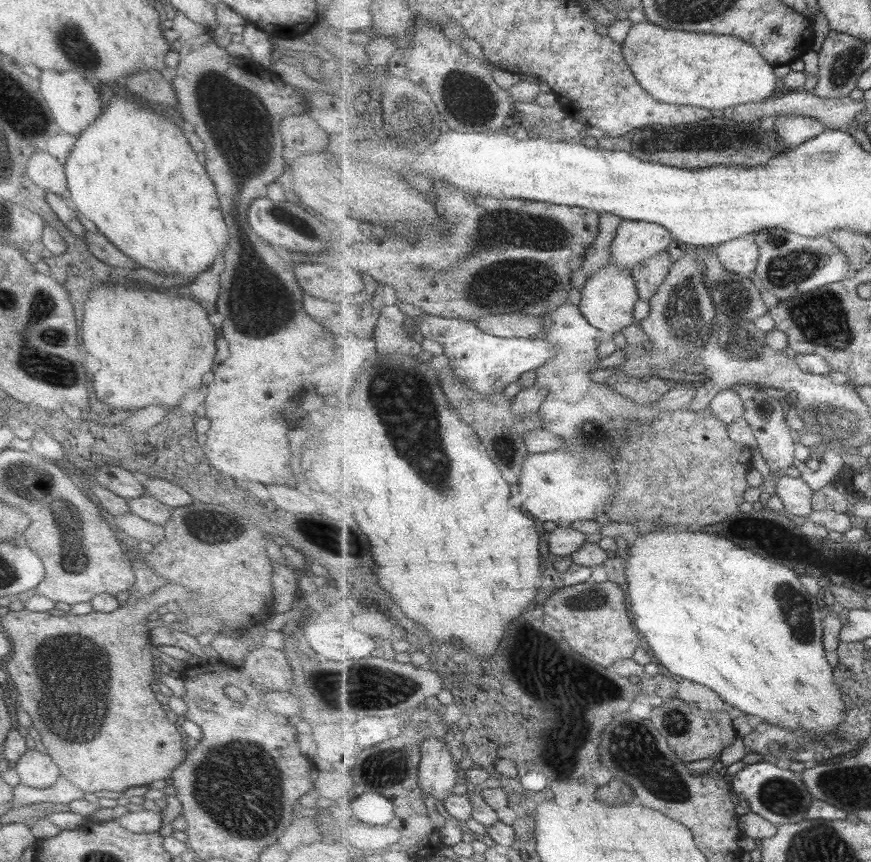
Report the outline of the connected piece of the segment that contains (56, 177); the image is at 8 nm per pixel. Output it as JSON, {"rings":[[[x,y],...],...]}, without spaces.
{"rings":[[[47,151],[43,154],[33,154],[27,162],[26,175],[31,182],[43,190],[53,194],[61,194],[67,190],[64,166],[57,162]]]}

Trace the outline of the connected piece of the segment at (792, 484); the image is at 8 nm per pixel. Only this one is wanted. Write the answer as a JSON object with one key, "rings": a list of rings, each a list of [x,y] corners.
{"rings":[[[795,472],[783,475],[776,485],[775,493],[787,512],[800,517],[808,517],[813,512],[811,500],[815,491],[811,490],[811,486],[808,486],[807,482]]]}

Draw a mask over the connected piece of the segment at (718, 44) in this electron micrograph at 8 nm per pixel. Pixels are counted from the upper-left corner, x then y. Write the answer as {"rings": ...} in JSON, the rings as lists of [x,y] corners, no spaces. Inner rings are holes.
{"rings":[[[645,19],[629,28],[622,49],[639,85],[659,102],[695,106],[719,113],[725,108],[761,103],[776,96],[777,76],[771,63],[753,45],[731,35],[667,29]]]}

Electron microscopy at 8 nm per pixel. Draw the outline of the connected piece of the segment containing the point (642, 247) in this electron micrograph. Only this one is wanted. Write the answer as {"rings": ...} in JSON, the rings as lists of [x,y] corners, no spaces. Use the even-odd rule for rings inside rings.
{"rings":[[[622,220],[611,243],[611,258],[615,266],[632,270],[675,246],[673,234],[659,223]]]}

